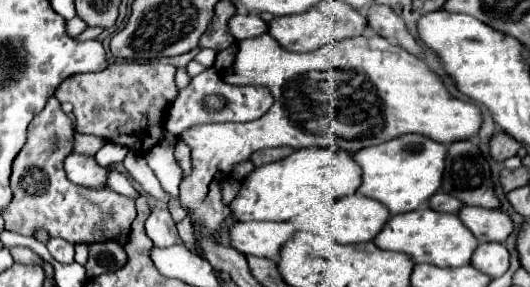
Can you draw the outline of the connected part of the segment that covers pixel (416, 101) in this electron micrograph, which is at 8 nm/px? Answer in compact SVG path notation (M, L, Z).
M264 33L264 35L252 37L252 39L244 39L244 41L238 43L238 53L236 53L236 57L234 57L234 63L232 63L228 69L222 71L222 81L228 83L228 85L264 85L264 87L268 87L268 89L272 91L272 95L274 95L274 117L260 117L258 121L250 121L250 123L206 123L206 125L194 125L194 127L190 127L190 129L186 129L186 131L182 133L182 139L184 139L184 141L190 145L190 149L192 149L192 165L194 165L194 169L192 169L190 177L186 177L186 179L180 183L180 201L182 201L182 207L184 207L184 209L188 207L188 209L192 211L192 225L194 225L194 235L196 235L196 247L198 247L198 241L200 241L200 227L198 227L200 221L206 225L208 233L214 235L214 233L218 231L220 223L230 215L228 205L224 205L224 203L220 201L220 185L218 185L218 181L220 181L222 177L226 177L226 175L232 171L232 167L234 167L236 163L246 161L246 159L250 157L250 153L254 153L254 151L258 151L258 149L280 147L280 145L290 145L290 147L294 147L294 149L302 149L302 147L332 147L332 145L334 145L334 147L340 147L340 149L344 149L344 151L356 153L356 151L360 151L362 147L378 145L378 143L384 143L384 141L394 139L394 137L404 135L404 133L420 133L420 135L430 137L430 139L434 139L434 141L438 141L438 143L450 145L450 143L454 143L454 141L462 141L462 139L474 137L474 135L478 133L478 129L480 129L480 123L482 123L482 113L480 113L480 109L478 109L474 103L466 103L466 101L454 99L454 97L446 91L446 87L442 85L442 81L440 81L416 55L406 53L402 47L392 45L392 43L386 41L386 39L380 39L378 35L370 35L370 37L360 35L360 37L350 37L350 39L334 41L334 43L330 43L330 45L324 45L324 47L316 49L316 51L310 51L310 53L290 53L290 51L282 49L268 33Z

